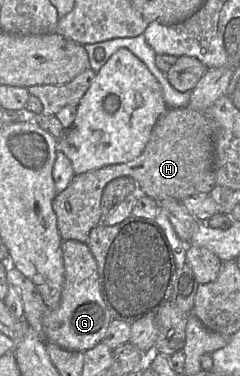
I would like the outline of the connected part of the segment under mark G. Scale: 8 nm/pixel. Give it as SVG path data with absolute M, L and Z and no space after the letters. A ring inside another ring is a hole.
M64 240L61 243L64 283L59 305L45 310L42 327L45 342L72 351L86 351L100 343L112 320L100 289L97 263L86 243Z

